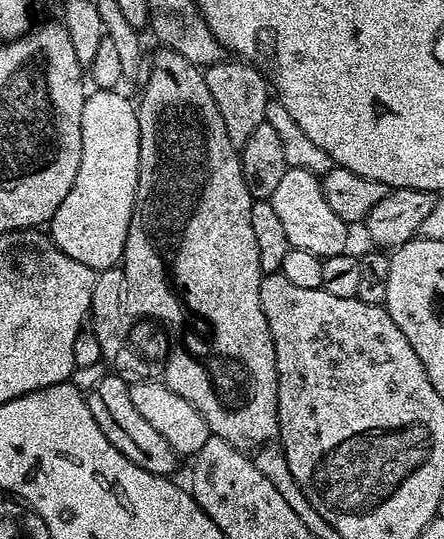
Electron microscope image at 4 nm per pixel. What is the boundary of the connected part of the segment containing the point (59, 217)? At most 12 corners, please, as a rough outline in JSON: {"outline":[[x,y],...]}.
{"outline":[[93,90],[79,174],[47,231],[94,270],[122,263],[139,174],[132,99]]}

